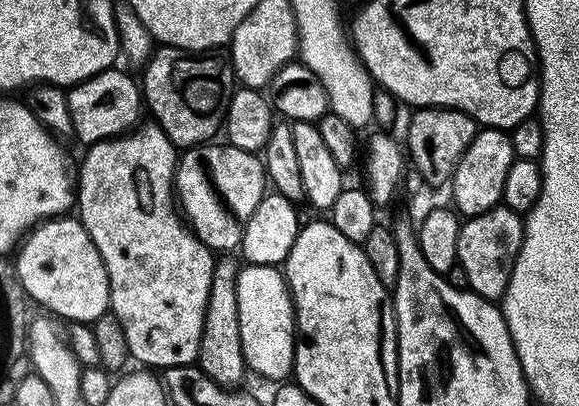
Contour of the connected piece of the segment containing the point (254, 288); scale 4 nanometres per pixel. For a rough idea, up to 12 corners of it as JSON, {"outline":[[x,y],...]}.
{"outline":[[244,265],[241,344],[252,375],[295,372],[295,302],[282,269]]}

